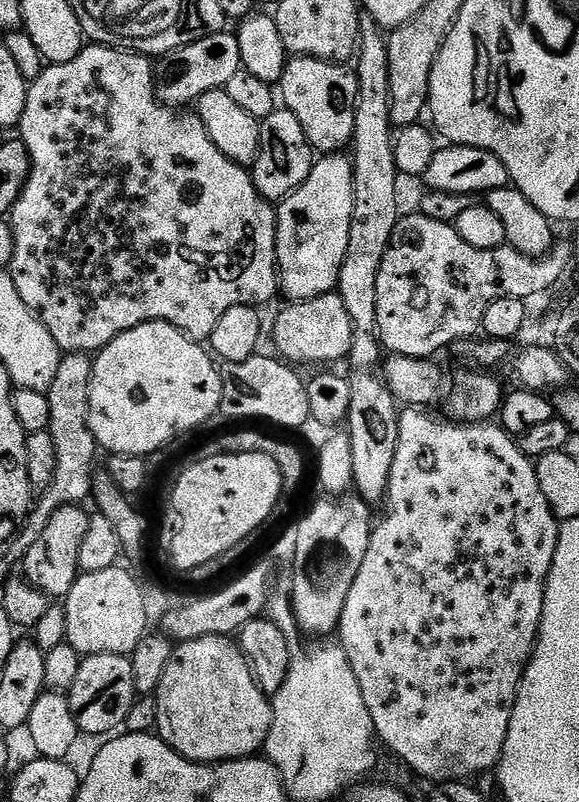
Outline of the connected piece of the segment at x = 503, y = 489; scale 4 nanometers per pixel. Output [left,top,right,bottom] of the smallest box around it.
[338,406,561,782]

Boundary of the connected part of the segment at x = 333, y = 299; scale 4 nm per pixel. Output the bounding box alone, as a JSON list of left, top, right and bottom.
[270,292,352,366]

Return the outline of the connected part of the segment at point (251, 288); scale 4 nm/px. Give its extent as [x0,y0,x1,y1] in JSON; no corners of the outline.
[10,43,280,354]

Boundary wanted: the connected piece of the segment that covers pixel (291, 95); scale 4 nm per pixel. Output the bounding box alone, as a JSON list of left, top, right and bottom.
[278,56,358,154]

